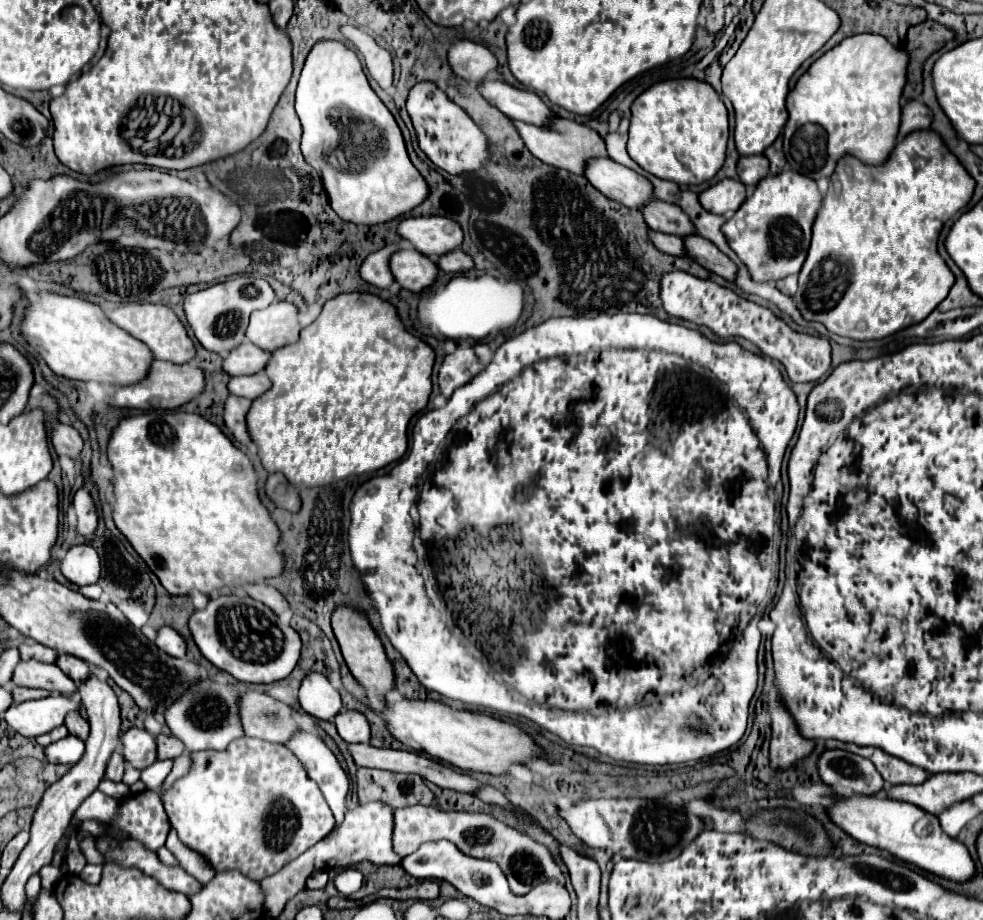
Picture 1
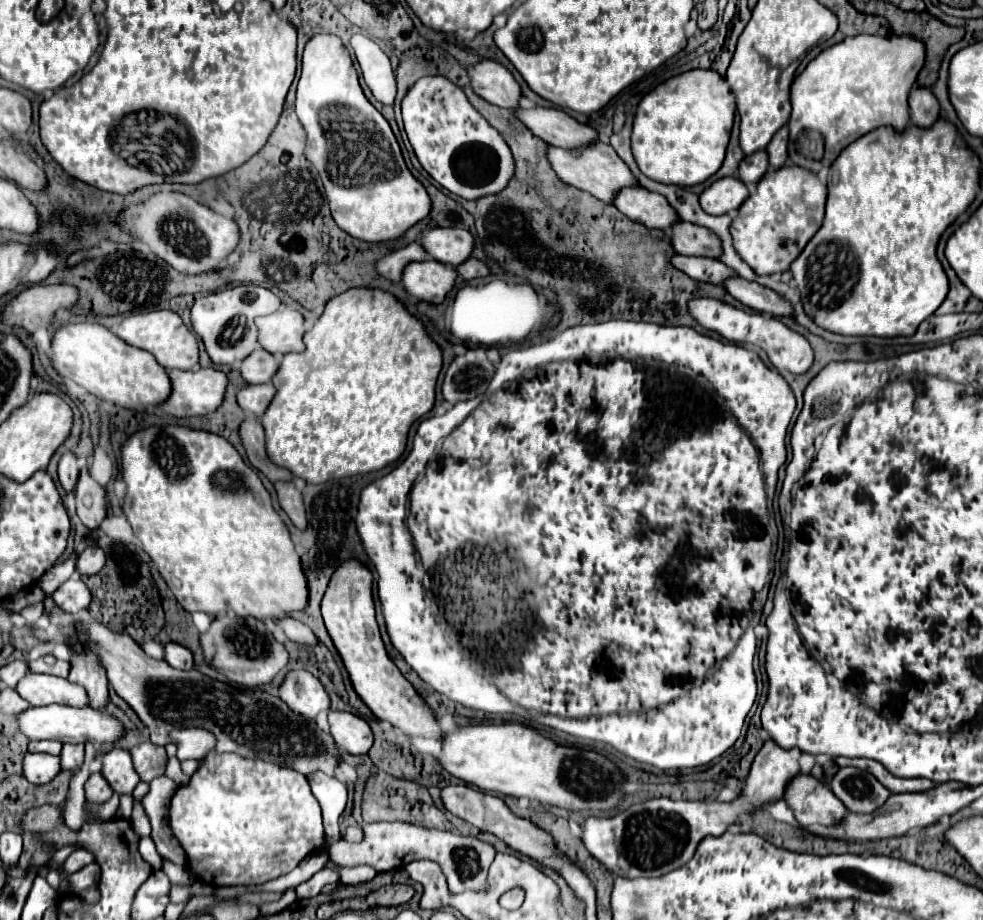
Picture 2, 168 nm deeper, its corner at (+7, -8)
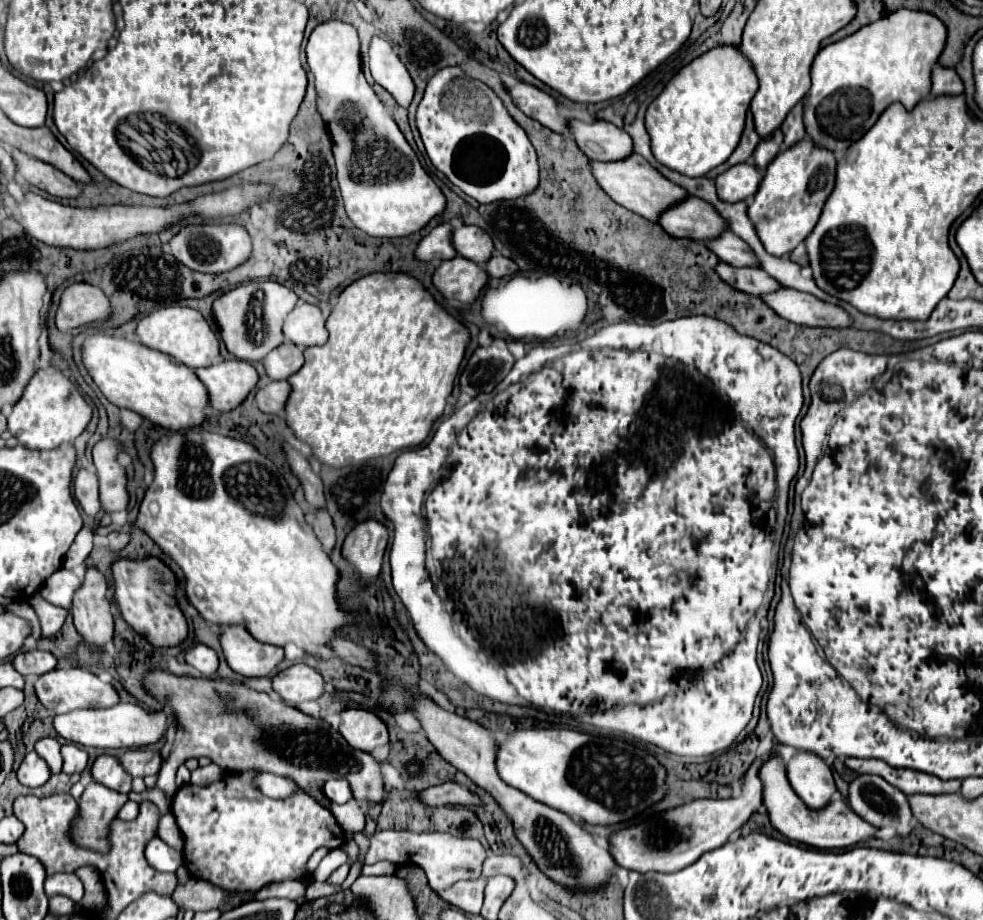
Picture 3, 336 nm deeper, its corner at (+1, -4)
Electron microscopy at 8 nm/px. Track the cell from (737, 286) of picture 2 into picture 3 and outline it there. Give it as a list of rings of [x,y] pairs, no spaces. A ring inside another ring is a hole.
[[[779,288],[769,294],[761,294],[761,300],[771,306],[781,318],[803,326],[829,326],[829,328],[847,328],[851,318],[839,306],[825,304],[807,292],[795,288]]]

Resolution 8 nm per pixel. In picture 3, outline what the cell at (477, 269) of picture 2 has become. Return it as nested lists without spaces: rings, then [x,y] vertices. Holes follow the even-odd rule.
[[[493,252],[493,256],[483,264],[483,268],[489,278],[505,278],[505,276],[511,276],[517,272],[515,262],[497,252]]]

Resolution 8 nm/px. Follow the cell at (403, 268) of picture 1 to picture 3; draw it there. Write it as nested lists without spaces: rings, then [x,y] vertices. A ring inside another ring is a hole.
[[[455,256],[451,260],[443,260],[435,268],[431,282],[445,298],[471,304],[479,296],[481,288],[487,284],[487,274],[479,264]]]

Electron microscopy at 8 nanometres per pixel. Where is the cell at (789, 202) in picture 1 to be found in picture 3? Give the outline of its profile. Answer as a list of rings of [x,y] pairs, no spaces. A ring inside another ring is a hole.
[[[801,140],[795,144],[795,148],[787,148],[767,166],[767,172],[759,184],[757,194],[753,196],[753,204],[749,206],[747,214],[763,248],[771,256],[787,256],[811,234],[819,222],[829,194],[833,192],[835,164],[837,162],[831,152],[823,152],[823,148],[815,148],[815,144],[809,140]]]

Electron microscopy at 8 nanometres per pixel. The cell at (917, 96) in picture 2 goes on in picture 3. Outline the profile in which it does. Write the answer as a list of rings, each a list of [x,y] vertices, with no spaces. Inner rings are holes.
[[[935,64],[931,80],[933,80],[931,96],[957,96],[963,92],[963,82],[959,80],[953,68],[943,68]]]

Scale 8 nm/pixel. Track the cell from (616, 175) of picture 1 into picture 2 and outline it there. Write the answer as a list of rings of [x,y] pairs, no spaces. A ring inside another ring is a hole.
[[[625,188],[615,198],[615,206],[631,220],[657,230],[669,230],[679,222],[677,212],[665,200],[665,196],[649,192],[645,188]]]

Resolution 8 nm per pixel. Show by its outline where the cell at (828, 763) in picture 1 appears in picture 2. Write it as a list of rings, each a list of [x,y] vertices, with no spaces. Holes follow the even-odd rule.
[[[841,768],[831,780],[831,790],[845,808],[855,814],[869,814],[875,808],[881,808],[881,804],[891,796],[879,780],[857,768]]]

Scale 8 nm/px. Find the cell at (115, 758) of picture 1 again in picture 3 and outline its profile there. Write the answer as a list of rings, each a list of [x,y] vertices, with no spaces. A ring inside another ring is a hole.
[[[91,780],[79,800],[79,816],[85,820],[79,828],[79,840],[91,844],[91,848],[107,848],[107,844],[103,844],[103,832],[107,832],[107,824],[117,816],[125,802],[125,794]]]

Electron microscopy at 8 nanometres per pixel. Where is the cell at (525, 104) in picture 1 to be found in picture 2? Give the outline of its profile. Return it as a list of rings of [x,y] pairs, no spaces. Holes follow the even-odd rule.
[[[521,108],[517,110],[517,118],[547,144],[559,148],[581,148],[581,144],[599,138],[595,128],[577,122],[573,116],[555,108]]]

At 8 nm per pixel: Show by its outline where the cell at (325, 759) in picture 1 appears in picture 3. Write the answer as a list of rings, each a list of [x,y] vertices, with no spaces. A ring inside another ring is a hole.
[[[327,780],[323,786],[323,792],[331,802],[337,802],[337,804],[345,804],[353,798],[353,792],[347,780]]]

